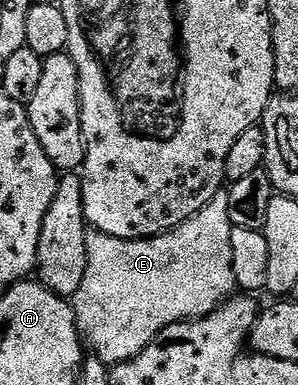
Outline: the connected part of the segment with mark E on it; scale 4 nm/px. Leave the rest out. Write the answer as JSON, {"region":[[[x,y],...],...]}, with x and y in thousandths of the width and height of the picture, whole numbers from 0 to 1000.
{"region":[[[732,501],[668,553],[614,574],[587,595],[503,621],[403,621],[342,600],[302,597],[285,613],[292,709],[279,740],[242,769],[238,795],[258,821],[258,847],[312,899],[309,919],[356,948],[430,943],[577,839],[668,829],[701,818],[799,753],[789,699],[775,688],[775,605],[782,577],[762,553],[765,504]]]}

